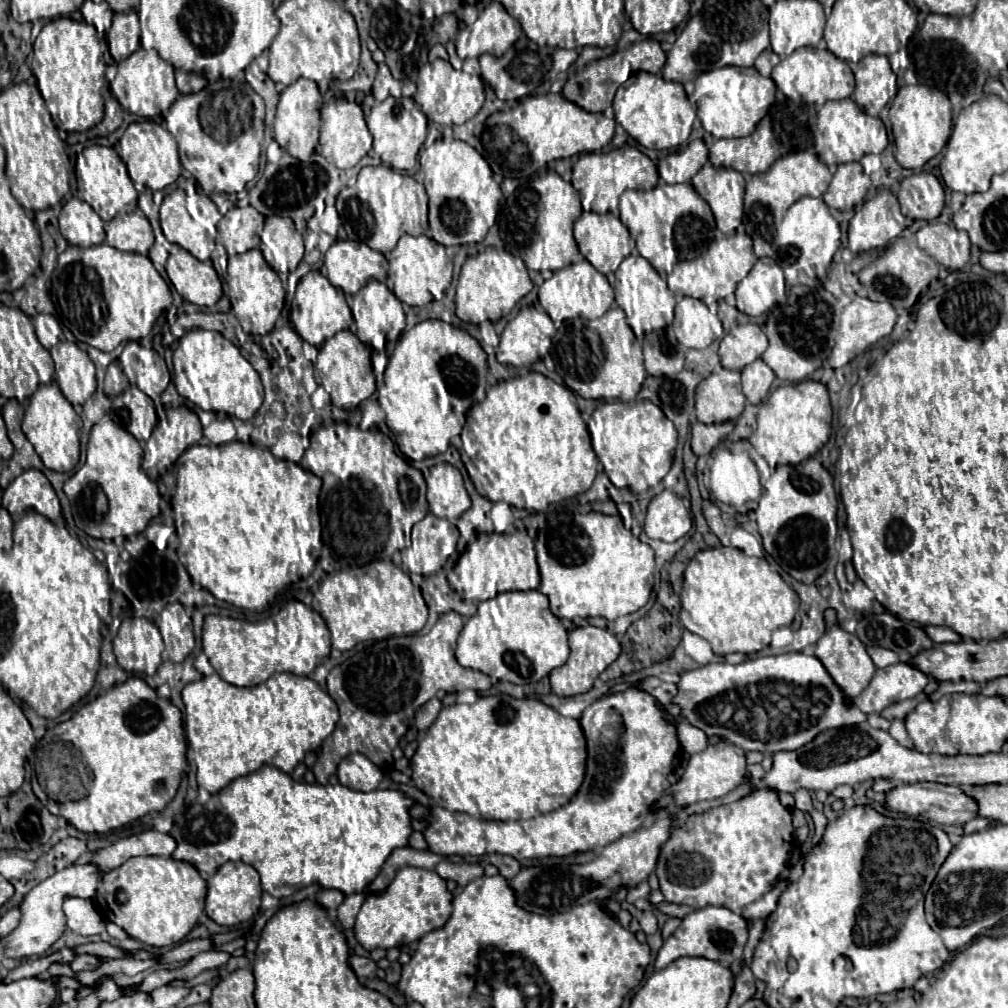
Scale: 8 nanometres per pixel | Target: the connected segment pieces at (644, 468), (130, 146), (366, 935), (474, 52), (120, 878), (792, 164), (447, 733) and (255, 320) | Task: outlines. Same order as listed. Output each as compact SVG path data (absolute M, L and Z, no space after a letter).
M635 399L627 403L601 403L591 413L587 427L593 439L593 449L617 489L629 487L633 493L643 493L669 473L677 445L677 429L651 401Z
M155 121L131 123L119 141L119 155L125 161L131 179L137 185L147 185L153 191L165 189L167 185L175 183L181 175L177 143L175 143L173 135L163 125L159 125Z
M401 867L383 891L367 895L367 901L363 903L353 927L355 939L367 951L377 948L388 950L418 941L425 933L447 923L451 915L451 899L453 895L447 891L445 879L441 879L437 871Z
M491 3L473 25L461 27L455 35L456 52L462 60L491 53L501 57L521 35L521 25L501 3Z
M131 857L121 867L103 875L99 893L109 907L111 921L123 927L133 939L153 947L173 947L197 925L205 909L207 887L191 863L171 857Z
M810 150L789 153L787 157L779 157L779 161L775 161L775 165L771 165L771 169L767 173L757 173L749 179L747 205L759 203L759 205L767 205L775 211L783 211L783 209L789 209L801 197L823 199L823 193L829 187L829 183L831 183L831 171L827 169L827 165L823 161L819 161L817 155L813 155Z
M470 690L466 693L457 694L457 700L451 707L441 709L435 723L427 729L425 737L419 741L419 747L417 747L413 761L411 761L411 769L413 769L411 779L413 779L417 789L421 789L425 795L431 795L431 799L443 809L461 811L461 813L467 813L475 819L517 821L517 819L531 819L531 817L537 817L541 813L549 813L549 811L559 809L561 805L569 803L571 797L579 791L579 787L585 779L585 765L587 765L587 743L585 743L585 735L583 735L583 729L581 729L577 719L559 715L555 709L551 709L549 705L545 705L539 699L515 699L515 697L509 697L509 695L485 697L482 693L480 695L478 692Z
M251 249L247 253L229 257L227 285L229 285L229 299L233 305L233 313L237 315L243 331L251 335L269 333L283 309L285 289L281 285L279 275L263 259L263 253L259 249Z

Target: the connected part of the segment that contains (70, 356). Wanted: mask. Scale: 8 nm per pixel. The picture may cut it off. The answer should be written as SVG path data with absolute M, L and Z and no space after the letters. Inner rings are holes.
M59 343L50 354L54 363L53 380L71 405L83 405L95 393L95 365L75 343Z

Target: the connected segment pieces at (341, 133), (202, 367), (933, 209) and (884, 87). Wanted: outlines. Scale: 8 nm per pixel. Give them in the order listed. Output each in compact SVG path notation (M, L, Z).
M333 97L327 101L321 109L321 155L335 163L339 169L349 169L357 165L369 151L371 151L371 133L365 125L363 109L357 103L349 103L347 99L337 99Z
M191 329L173 353L173 383L181 397L203 411L225 411L229 417L249 421L263 403L263 385L259 373L241 355L241 351L217 331Z
M917 173L901 181L901 207L911 219L933 221L945 205L945 191L933 173Z
M867 55L853 65L853 73L857 81L853 101L865 113L877 117L898 91L897 76L891 71L889 59L885 55Z

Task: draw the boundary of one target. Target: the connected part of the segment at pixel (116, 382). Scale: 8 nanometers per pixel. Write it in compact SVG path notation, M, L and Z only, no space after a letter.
M113 361L107 369L107 375L105 375L105 395L117 397L123 389L125 389L125 375L123 375L119 363Z

